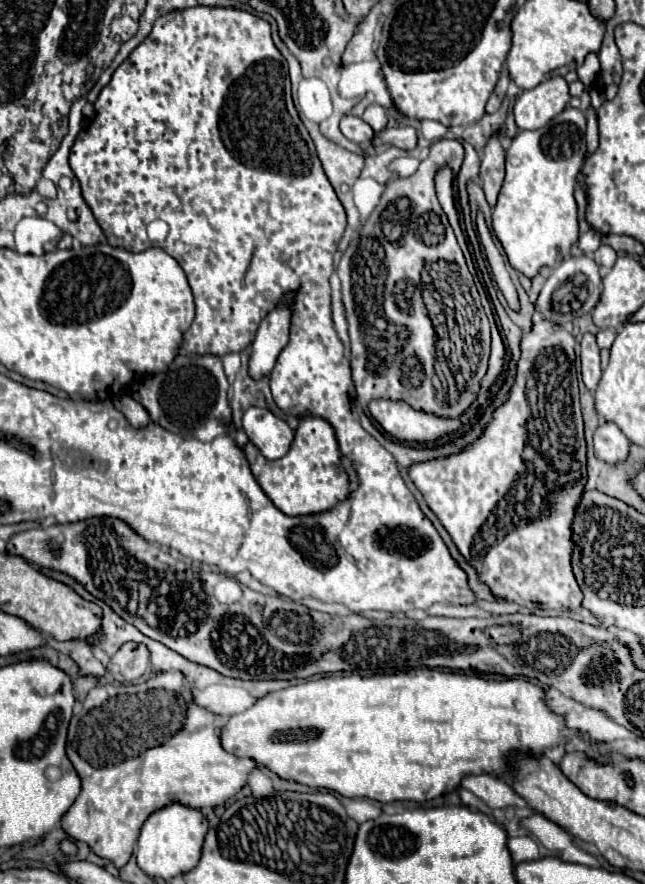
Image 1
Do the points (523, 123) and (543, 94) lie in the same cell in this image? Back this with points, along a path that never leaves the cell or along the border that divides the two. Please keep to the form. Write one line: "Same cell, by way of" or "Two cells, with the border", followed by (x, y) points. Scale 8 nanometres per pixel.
Same cell, by way of (540, 122)

